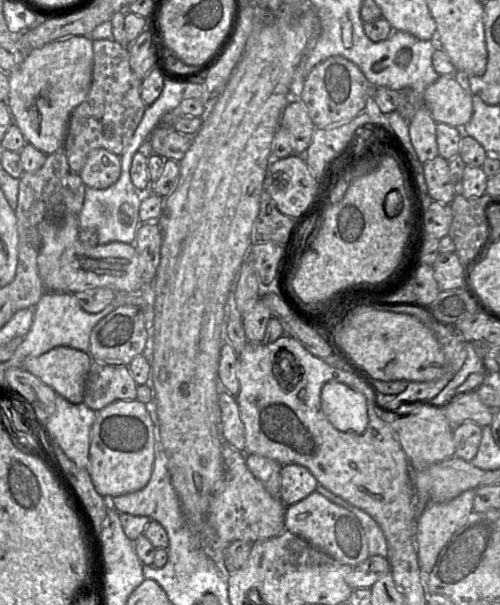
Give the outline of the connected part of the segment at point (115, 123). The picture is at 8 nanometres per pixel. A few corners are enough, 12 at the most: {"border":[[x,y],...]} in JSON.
{"border":[[93,40],[91,87],[63,146],[77,174],[121,156],[147,107],[128,48]]}

